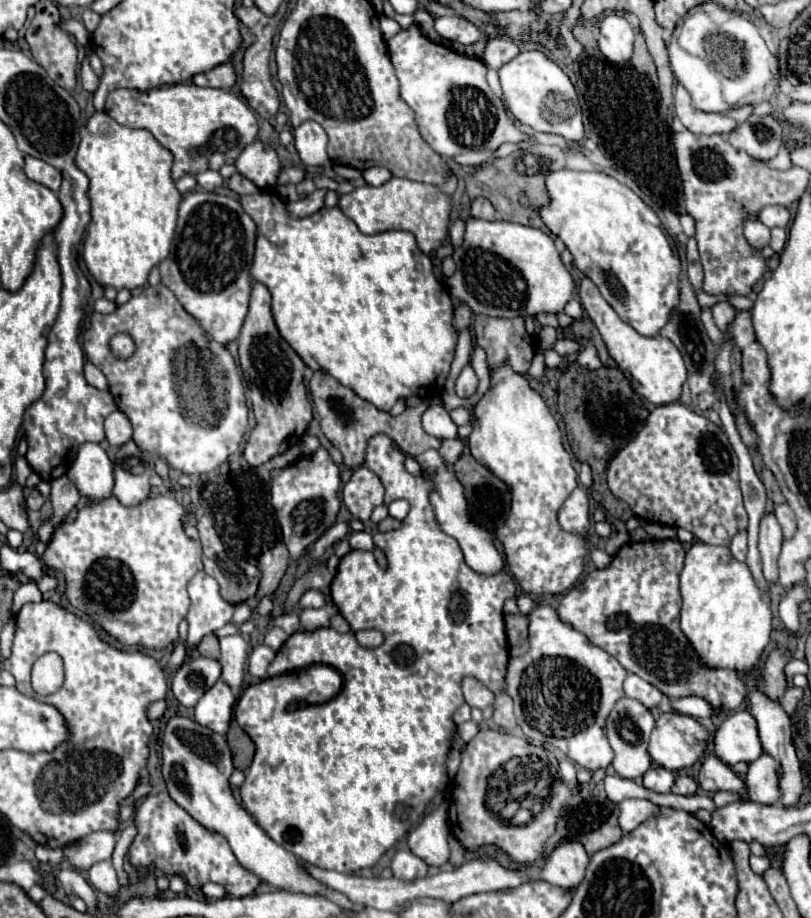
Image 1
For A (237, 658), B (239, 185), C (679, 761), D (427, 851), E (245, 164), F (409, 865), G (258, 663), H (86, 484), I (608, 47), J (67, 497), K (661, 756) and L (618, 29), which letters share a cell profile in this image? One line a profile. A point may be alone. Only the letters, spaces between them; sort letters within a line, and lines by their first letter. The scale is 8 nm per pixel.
A
B
C K
D
E
F
G
H
I L
J

